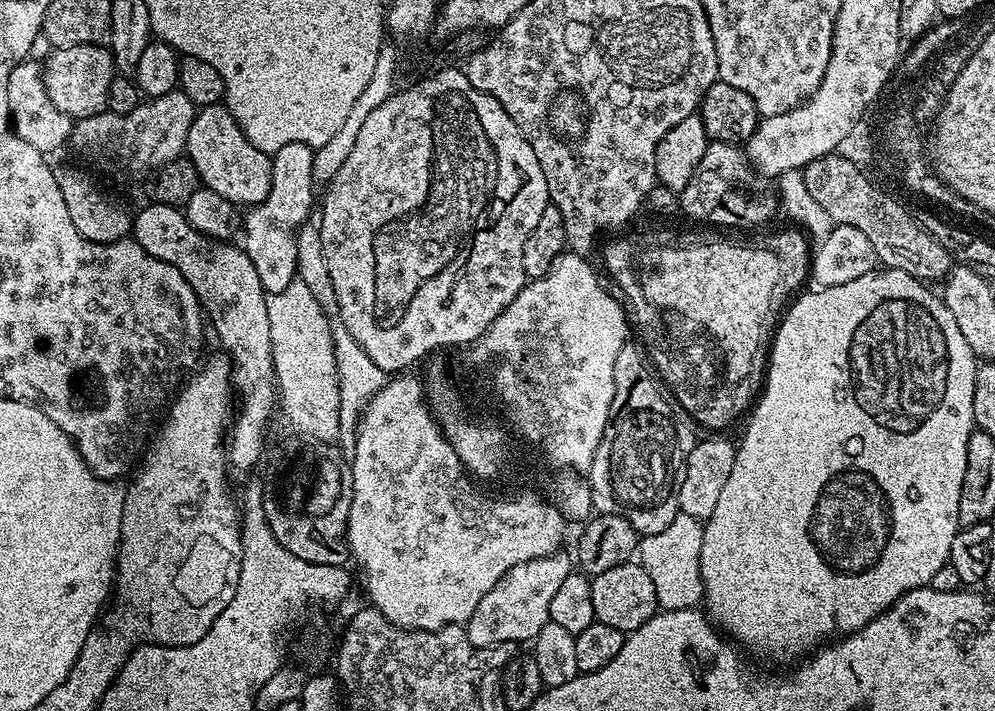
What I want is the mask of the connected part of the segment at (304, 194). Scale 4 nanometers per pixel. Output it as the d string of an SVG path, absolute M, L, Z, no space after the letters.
M305 144L282 146L282 150L272 156L270 194L266 194L262 203L247 209L242 247L250 262L254 262L254 270L258 270L258 278L268 294L286 290L286 286L290 286L290 282L298 276L298 250L294 233L300 225L309 223L311 216L308 215L311 212L313 215L318 200L313 153L314 149Z

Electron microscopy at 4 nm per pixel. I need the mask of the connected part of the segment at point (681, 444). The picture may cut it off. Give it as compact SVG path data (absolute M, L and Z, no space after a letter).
M626 342L622 350L618 350L618 358L614 362L614 402L610 406L606 430L594 450L592 464L586 469L586 479L588 488L592 491L592 506L597 513L626 518L626 522L634 526L637 534L645 537L658 534L658 530L666 530L666 526L674 522L677 512L680 511L678 490L694 443L694 435L692 436L691 430L672 413L673 405L662 391L661 385L654 379L646 363L645 353L633 344Z

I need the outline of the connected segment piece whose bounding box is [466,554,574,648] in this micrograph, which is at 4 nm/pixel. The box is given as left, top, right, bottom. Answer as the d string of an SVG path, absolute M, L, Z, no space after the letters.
M564 554L534 558L514 566L490 590L486 590L482 602L468 619L466 631L476 648L489 648L492 644L516 644L520 640L535 641L542 626L550 623L550 598L562 586L562 582L574 571L574 564Z

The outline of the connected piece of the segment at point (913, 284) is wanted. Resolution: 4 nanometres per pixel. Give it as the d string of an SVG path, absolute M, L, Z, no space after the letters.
M884 268L862 274L862 278L854 278L854 282L846 282L842 286L830 286L826 290L815 290L816 292L808 292L805 296L797 295L791 301L787 311L783 313L774 332L774 339L771 341L766 383L763 385L762 395L758 400L760 405L756 404L751 409L751 412L753 411L752 421L749 422L744 437L738 440L734 470L730 470L730 478L726 478L726 486L722 486L722 494L718 497L718 506L714 510L714 514L710 514L710 518L703 521L704 537L702 538L702 562L700 563L702 582L704 583L702 604L713 625L719 626L723 635L735 641L741 649L749 648L752 652L772 652L772 656L776 660L792 660L795 658L796 652L800 658L807 657L813 651L812 644L824 646L837 638L849 636L851 632L859 632L862 626L866 626L871 620L882 615L892 605L894 598L899 598L902 594L915 588L928 586L934 574L938 573L941 564L949 563L950 546L954 546L954 538L961 529L957 506L959 492L962 490L962 478L966 476L966 446L970 442L970 434L974 430L974 382L976 381L978 359L971 352L969 343L963 338L958 323L954 320L954 315L944 304L943 299L937 293L935 296L928 288L931 287L927 283L915 280L913 276L902 270Z

